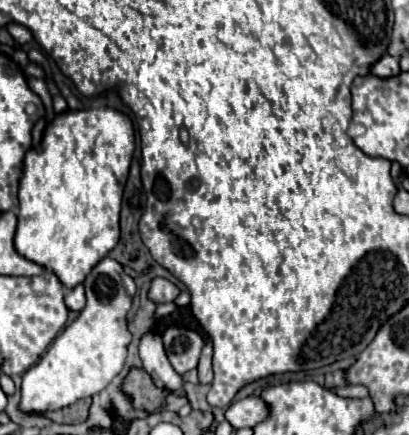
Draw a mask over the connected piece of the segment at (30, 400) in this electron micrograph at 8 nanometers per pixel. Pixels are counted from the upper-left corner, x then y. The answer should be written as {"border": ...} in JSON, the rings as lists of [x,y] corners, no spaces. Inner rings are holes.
{"border":[[[104,257],[84,279],[84,287],[86,307],[80,311],[78,319],[56,337],[52,347],[22,377],[18,407],[26,415],[54,411],[68,407],[82,397],[92,397],[100,393],[124,367],[130,343],[126,313],[130,311],[136,293],[134,279],[118,261]]]}

